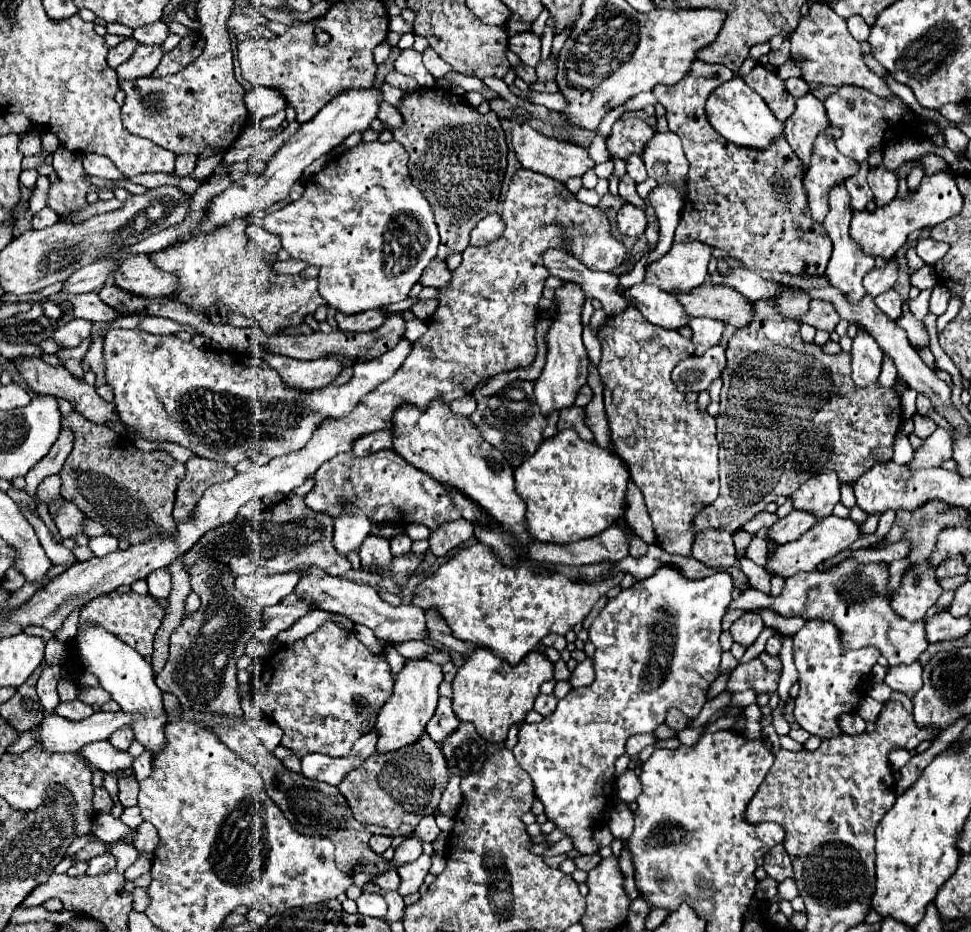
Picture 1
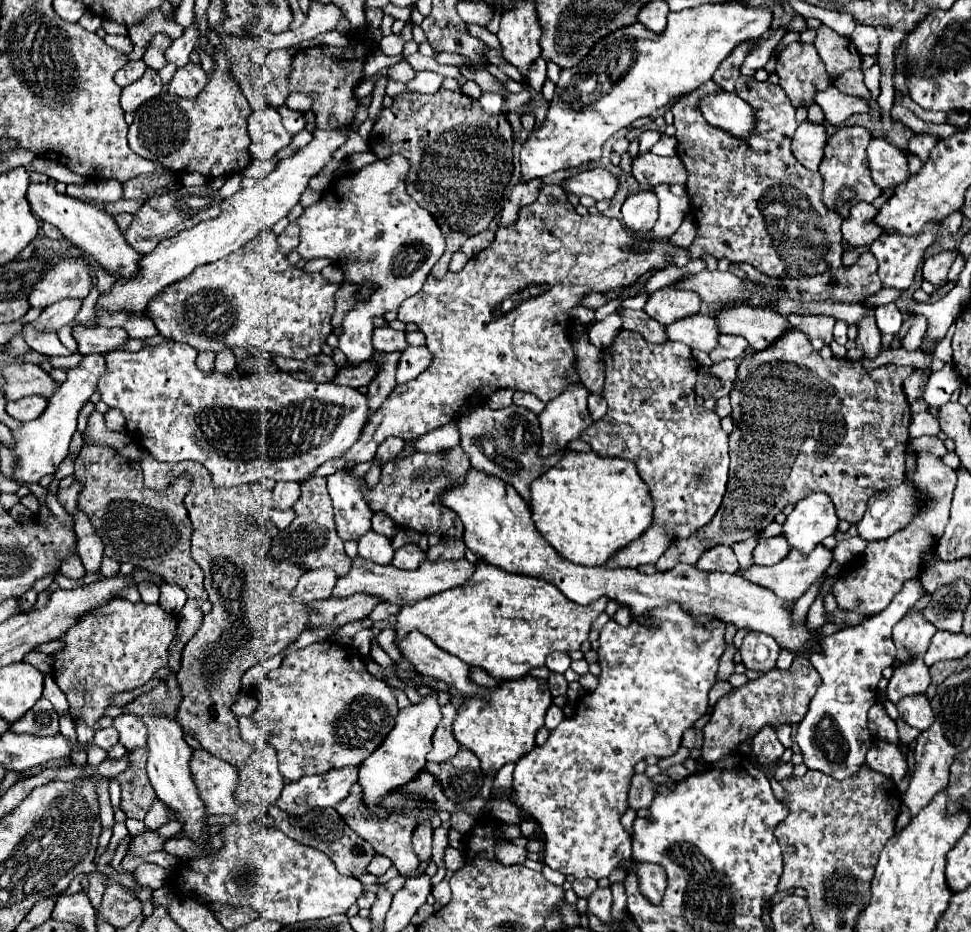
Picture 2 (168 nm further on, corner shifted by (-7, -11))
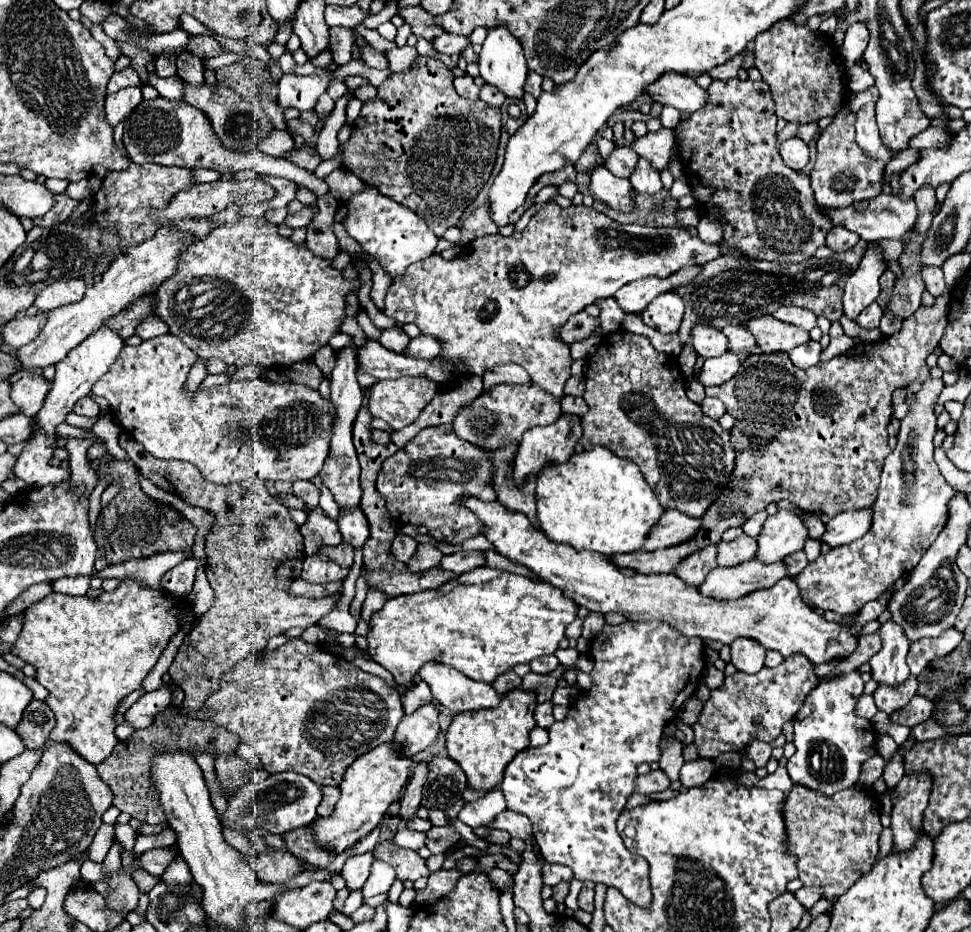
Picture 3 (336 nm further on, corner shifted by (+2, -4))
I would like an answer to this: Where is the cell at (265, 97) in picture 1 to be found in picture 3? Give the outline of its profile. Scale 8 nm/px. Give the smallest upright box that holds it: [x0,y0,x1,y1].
[259,130,293,158]

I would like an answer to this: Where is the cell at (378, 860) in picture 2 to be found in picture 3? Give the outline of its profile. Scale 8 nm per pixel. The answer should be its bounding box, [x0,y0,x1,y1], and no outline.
[341,852,373,892]

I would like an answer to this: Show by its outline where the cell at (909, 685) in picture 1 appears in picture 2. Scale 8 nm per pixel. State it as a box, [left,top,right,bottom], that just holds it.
[896,695,934,731]

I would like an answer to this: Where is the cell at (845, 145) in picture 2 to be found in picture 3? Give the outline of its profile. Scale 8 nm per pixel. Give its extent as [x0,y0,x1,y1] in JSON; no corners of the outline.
[811,108,885,208]

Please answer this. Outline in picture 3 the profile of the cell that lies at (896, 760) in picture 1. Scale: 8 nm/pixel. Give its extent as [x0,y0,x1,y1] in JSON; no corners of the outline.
[855,694,877,720]

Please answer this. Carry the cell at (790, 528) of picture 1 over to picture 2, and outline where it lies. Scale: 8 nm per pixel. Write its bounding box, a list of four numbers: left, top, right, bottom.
[754,535,792,565]

